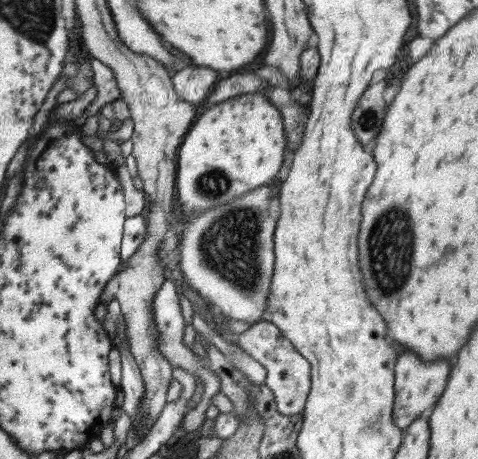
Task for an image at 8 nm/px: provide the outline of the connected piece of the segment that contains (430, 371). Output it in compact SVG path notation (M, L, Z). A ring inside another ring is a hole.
M411 352L401 354L393 368L393 410L391 410L393 425L405 430L415 417L431 409L445 388L448 374L449 362L447 360L421 362L417 354L411 354Z

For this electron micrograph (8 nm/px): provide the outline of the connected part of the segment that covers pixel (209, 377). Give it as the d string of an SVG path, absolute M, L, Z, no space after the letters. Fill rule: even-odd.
M165 280L165 282L161 283L159 289L155 291L153 303L151 303L151 310L153 310L153 324L155 324L155 328L157 328L156 340L158 341L158 347L159 350L161 350L161 354L167 358L169 366L171 366L171 368L185 370L187 374L191 374L195 380L201 380L201 384L203 384L201 399L196 406L190 409L183 417L184 431L194 435L201 429L201 425L205 420L204 413L206 408L211 404L211 398L219 393L219 377L211 371L207 359L194 357L189 346L183 344L183 317L181 317L181 309L177 293L175 292L175 286L173 286L169 280Z

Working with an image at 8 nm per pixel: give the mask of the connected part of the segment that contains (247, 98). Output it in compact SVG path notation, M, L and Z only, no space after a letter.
M260 92L245 93L243 96L229 98L221 104L201 110L177 148L175 188L177 188L178 204L183 203L189 208L191 215L198 214L230 202L231 199L257 186L267 185L279 170L279 160L283 160L284 148L286 148L286 139L281 114Z

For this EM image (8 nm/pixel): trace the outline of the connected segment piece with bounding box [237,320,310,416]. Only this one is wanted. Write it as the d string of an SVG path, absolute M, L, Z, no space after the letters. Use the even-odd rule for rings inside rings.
M263 320L253 323L249 325L245 332L241 332L241 334L237 336L237 346L265 368L266 376L264 385L273 393L275 409L277 409L279 413L287 416L301 413L310 388L310 364L301 354L297 353L295 347L289 343L287 338L282 336L278 328L271 324L271 322Z

